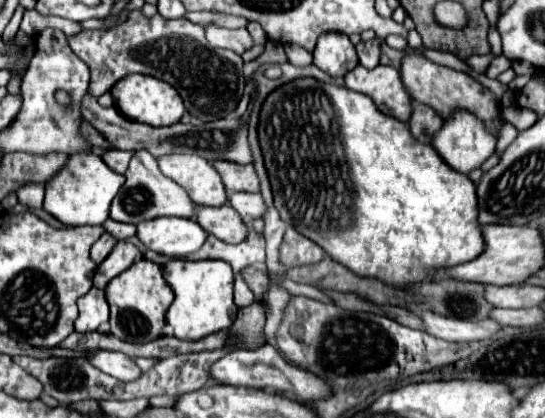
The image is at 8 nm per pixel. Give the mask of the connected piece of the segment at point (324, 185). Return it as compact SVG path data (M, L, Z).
M298 77L294 81L288 81L284 85L276 87L264 99L262 109L260 109L260 119L258 119L258 141L260 141L264 165L268 171L272 195L274 195L274 207L278 209L282 221L286 221L288 225L298 229L298 233L302 233L304 237L318 243L334 261L346 265L354 273L378 277L390 285L406 285L406 283L424 281L434 269L444 269L444 267L452 267L458 263L466 263L482 253L484 239L480 235L480 229L478 229L480 225L476 221L478 207L476 207L474 183L464 173L450 169L450 165L446 165L446 161L442 161L442 157L438 155L438 151L432 145L426 145L426 143L420 143L418 139L414 139L408 123L402 123L390 115L384 115L370 101L370 97L350 91L344 85L322 83L314 77Z

